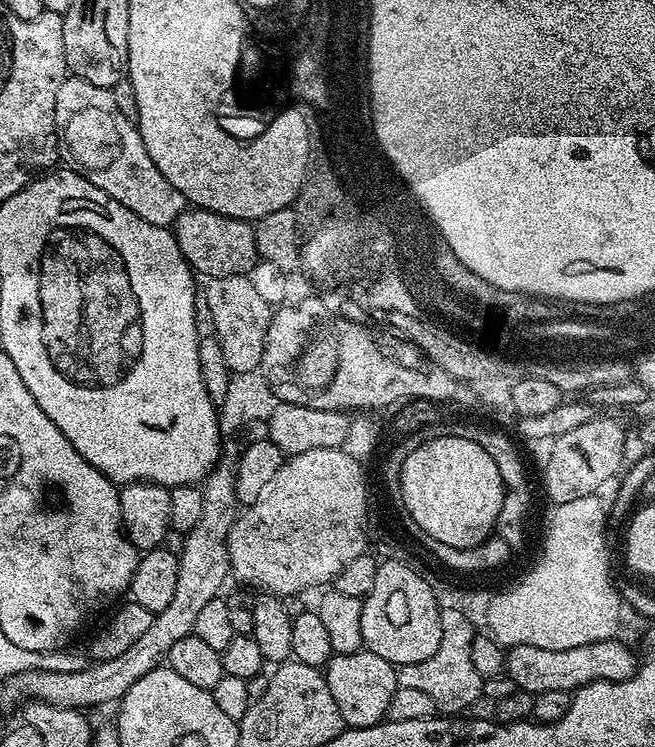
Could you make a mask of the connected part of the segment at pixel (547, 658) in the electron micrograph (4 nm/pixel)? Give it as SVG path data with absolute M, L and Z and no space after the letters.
M620 638L590 642L586 646L576 646L574 650L542 650L542 646L514 646L506 652L506 675L521 692L545 692L562 690L575 693L577 688L585 688L596 680L618 682L635 676L638 659L620 641Z

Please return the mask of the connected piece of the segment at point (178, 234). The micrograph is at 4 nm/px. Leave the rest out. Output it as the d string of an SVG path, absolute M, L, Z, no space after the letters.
M188 208L173 224L172 233L189 267L206 278L247 275L258 264L256 231L249 221L230 218L214 211Z

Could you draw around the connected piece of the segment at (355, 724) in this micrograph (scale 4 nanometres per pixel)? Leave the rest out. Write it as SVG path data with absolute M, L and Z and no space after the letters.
M361 650L354 654L333 655L323 669L330 694L338 705L338 714L342 714L348 728L369 728L381 723L386 717L387 707L398 687L396 683L397 665L378 658L378 654Z

